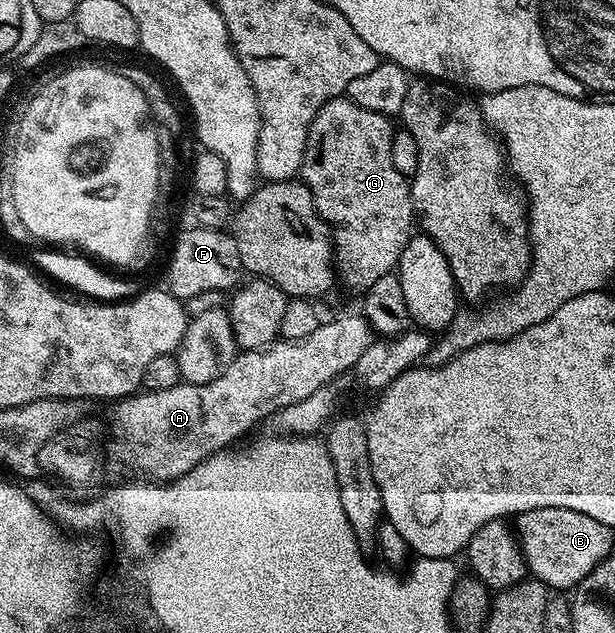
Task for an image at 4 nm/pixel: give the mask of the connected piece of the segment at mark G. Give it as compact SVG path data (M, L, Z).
M342 95L333 97L327 103L323 103L323 107L319 107L319 111L315 115L315 119L309 128L307 135L307 143L303 151L303 163L299 174L300 180L311 191L315 207L319 211L319 215L326 223L329 224L330 230L336 231L332 234L335 246L335 269L345 280L345 285L349 289L358 289L364 291L369 288L371 283L375 283L375 279L379 279L384 273L396 270L397 260L403 251L403 247L409 242L409 238L415 229L415 214L413 211L413 190L411 188L410 178L404 177L395 167L395 163L391 159L391 139L395 132L394 122L390 118L385 117L381 113L375 111L367 111L367 107L359 107L359 103L351 103L348 97Z

